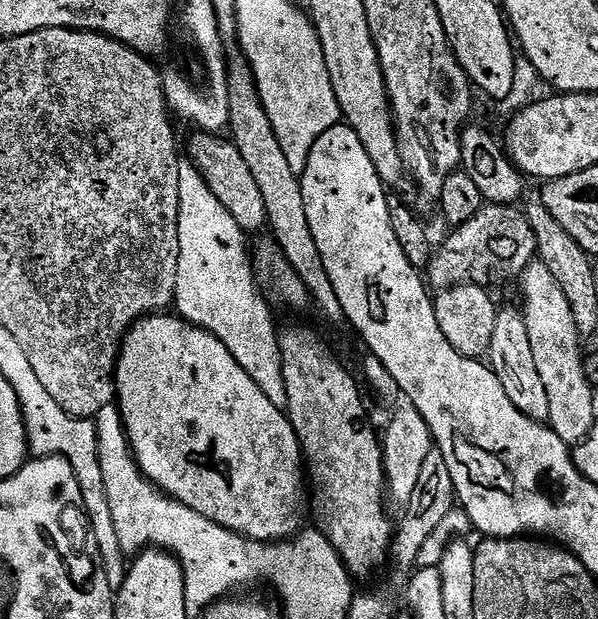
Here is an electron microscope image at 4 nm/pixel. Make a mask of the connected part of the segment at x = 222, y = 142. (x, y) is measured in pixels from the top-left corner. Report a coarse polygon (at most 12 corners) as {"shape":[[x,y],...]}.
{"shape":[[196,131],[190,163],[248,234],[268,227],[265,201],[241,150]]}

